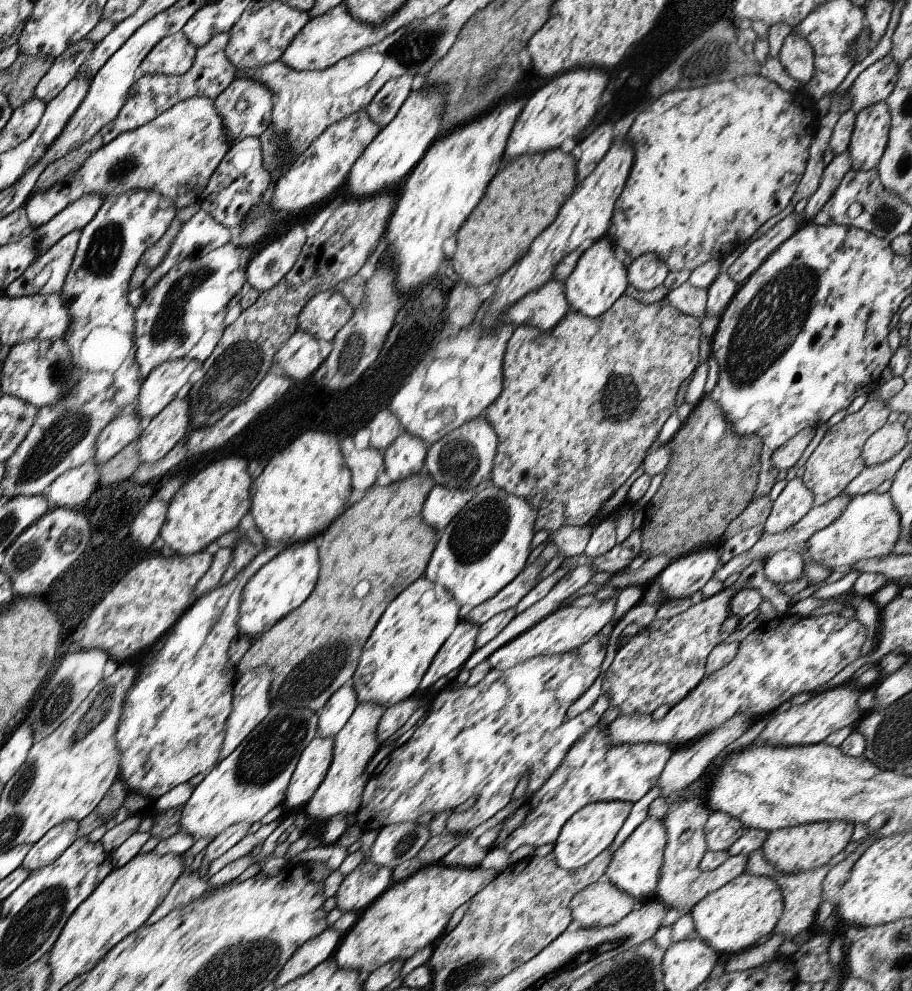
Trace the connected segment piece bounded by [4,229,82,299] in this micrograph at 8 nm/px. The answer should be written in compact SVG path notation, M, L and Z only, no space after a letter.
M76 229L63 236L46 252L38 255L35 261L4 290L11 298L34 295L60 294L81 237L82 229Z

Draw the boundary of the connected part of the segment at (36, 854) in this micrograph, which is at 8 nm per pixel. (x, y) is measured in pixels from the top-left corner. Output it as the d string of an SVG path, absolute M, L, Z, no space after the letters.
M65 820L53 826L36 844L32 845L21 865L32 872L52 864L78 838L76 832L78 832L77 820Z

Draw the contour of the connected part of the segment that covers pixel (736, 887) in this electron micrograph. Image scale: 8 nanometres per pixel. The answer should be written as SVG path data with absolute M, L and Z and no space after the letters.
M744 872L705 896L690 912L698 937L719 955L734 955L756 946L760 938L774 932L784 912L783 894L772 878Z

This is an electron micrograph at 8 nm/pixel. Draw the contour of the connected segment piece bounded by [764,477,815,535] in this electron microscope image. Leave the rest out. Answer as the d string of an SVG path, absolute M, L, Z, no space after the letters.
M795 477L787 482L786 488L773 502L764 524L764 532L769 535L783 533L798 524L814 506L812 491L804 486L802 478Z

